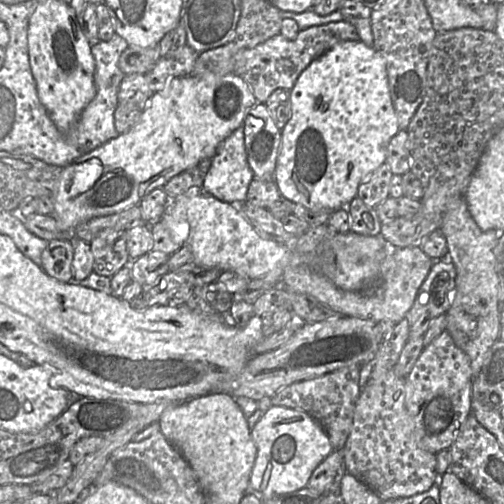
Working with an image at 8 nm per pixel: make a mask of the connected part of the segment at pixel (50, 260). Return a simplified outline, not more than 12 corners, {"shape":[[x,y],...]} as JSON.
{"shape":[[48,241],[41,268],[60,282],[73,279],[72,241]]}

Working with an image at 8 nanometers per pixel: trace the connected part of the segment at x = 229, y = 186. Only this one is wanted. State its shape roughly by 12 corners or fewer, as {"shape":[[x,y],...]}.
{"shape":[[243,123],[217,148],[202,188],[246,201],[253,178]]}

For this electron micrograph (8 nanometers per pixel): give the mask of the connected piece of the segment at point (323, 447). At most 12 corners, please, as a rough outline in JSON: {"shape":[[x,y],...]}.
{"shape":[[272,406],[251,431],[252,489],[305,488],[333,451],[308,413]]}

